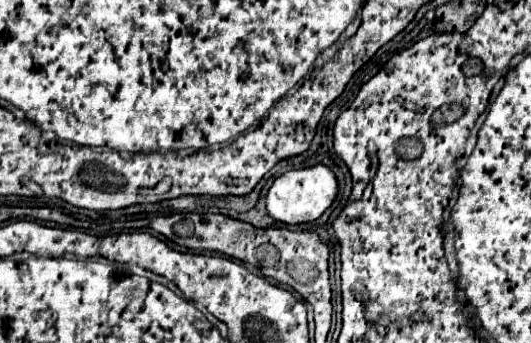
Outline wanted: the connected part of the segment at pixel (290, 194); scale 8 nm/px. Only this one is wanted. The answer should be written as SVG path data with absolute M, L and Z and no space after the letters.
M318 164L312 168L290 170L274 180L266 196L266 210L274 220L282 224L306 224L318 220L332 206L336 194L338 194L336 176L326 166Z

